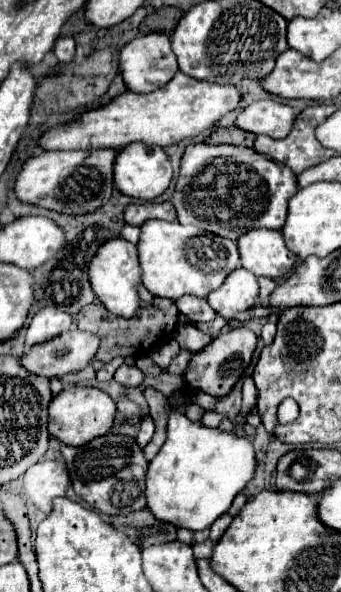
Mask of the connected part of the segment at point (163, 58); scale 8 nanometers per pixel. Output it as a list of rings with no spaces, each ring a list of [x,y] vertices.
[[[150,33],[132,39],[120,53],[120,67],[126,87],[134,93],[150,93],[158,87],[164,87],[178,71],[178,63],[172,53],[170,39],[164,33]]]

